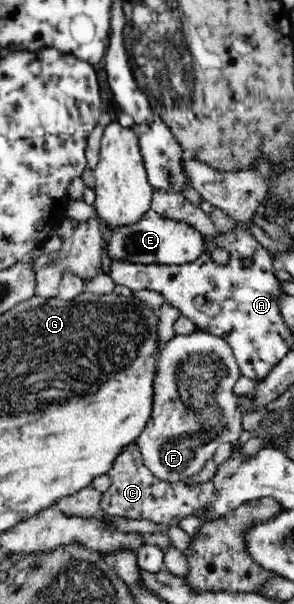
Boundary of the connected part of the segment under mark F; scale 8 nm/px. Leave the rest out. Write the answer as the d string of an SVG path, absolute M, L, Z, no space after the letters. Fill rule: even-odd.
M204 331L175 334L168 343L157 347L154 355L154 380L152 380L151 418L140 432L138 445L148 467L164 481L184 482L198 474L204 464L224 443L235 443L240 437L242 418L246 406L234 393L234 384L240 378L241 370L233 348L226 340Z

